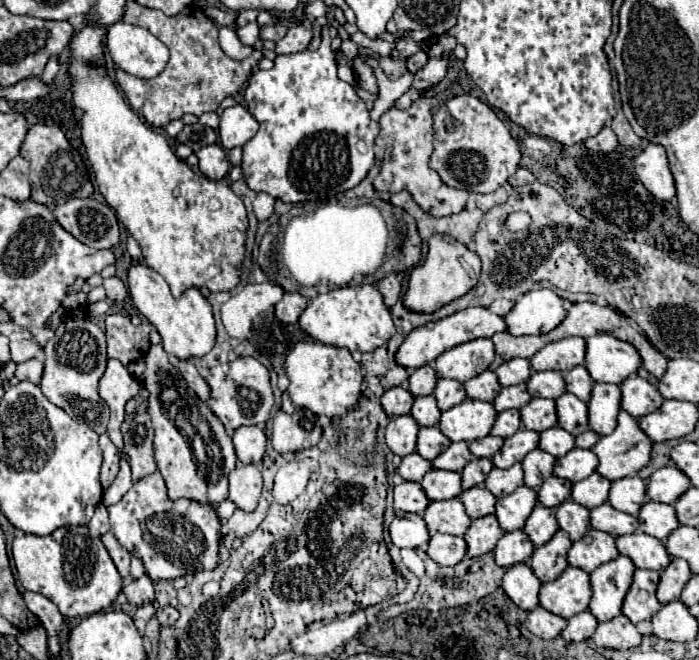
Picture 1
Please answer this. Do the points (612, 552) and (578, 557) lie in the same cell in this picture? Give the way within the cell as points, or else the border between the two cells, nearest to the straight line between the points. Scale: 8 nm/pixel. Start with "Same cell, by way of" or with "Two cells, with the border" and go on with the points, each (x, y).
Same cell, by way of (582, 561)

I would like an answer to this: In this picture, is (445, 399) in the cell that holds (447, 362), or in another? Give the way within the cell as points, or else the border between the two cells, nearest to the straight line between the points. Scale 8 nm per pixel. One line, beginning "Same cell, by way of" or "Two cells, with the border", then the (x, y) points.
Two cells, with the border (440, 377), (458, 380), (459, 382), (464, 383)

